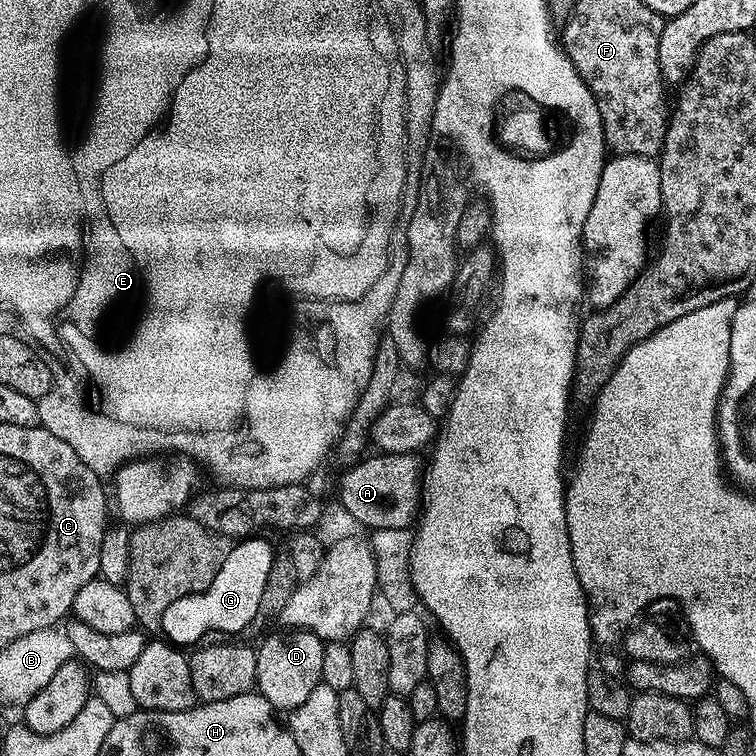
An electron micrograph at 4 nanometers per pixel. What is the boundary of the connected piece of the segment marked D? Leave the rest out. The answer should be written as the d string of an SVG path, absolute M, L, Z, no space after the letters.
M283 630L284 632L276 632L273 636L265 638L256 648L256 688L261 696L267 698L273 709L291 710L302 706L302 702L306 702L306 698L310 694L310 690L314 690L314 686L318 686L322 678L322 650L325 641L312 632L303 630Z

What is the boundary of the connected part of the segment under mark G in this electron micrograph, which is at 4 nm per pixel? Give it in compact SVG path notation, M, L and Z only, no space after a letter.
M249 537L235 543L228 551L225 562L214 580L200 592L191 591L171 603L165 612L167 623L178 623L190 640L196 640L210 632L234 634L242 631L256 616L268 576L274 562L274 552L265 537Z

